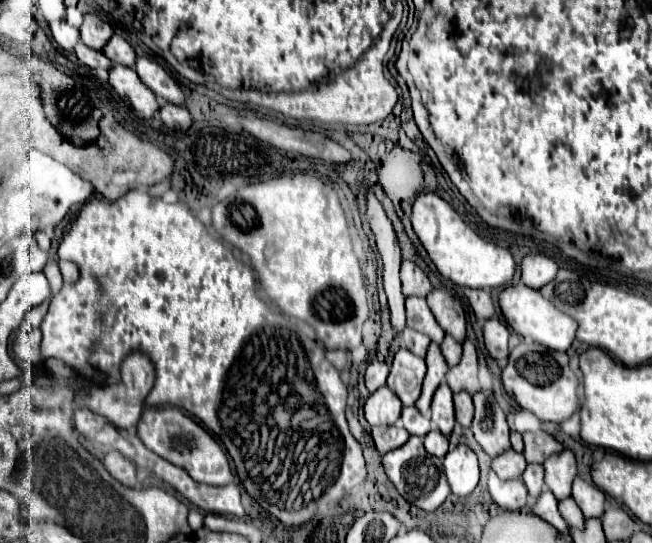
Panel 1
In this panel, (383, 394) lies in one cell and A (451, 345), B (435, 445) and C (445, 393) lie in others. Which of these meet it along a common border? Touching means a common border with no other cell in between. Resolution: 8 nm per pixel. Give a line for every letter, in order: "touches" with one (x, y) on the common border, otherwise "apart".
A: apart
B: apart
C: apart

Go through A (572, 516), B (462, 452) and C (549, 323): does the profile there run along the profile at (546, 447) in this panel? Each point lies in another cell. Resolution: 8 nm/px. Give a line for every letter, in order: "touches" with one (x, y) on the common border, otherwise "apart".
A: apart
B: apart
C: apart

